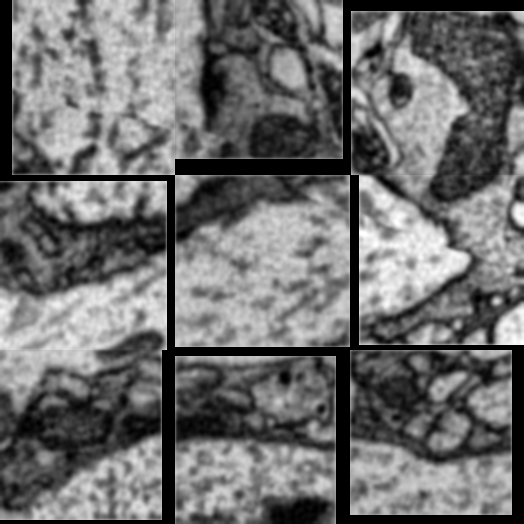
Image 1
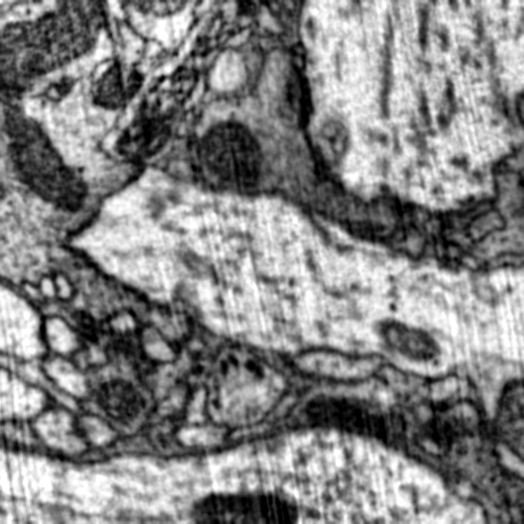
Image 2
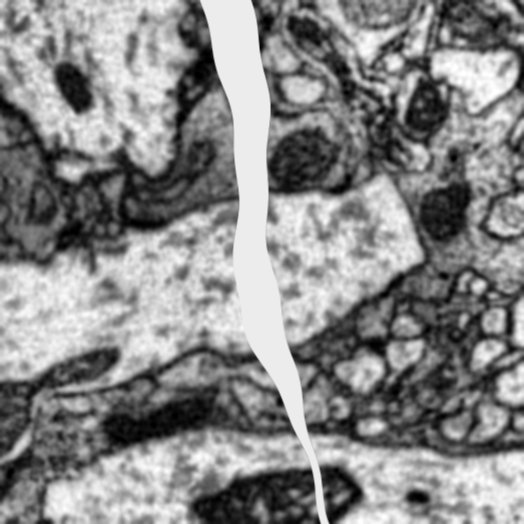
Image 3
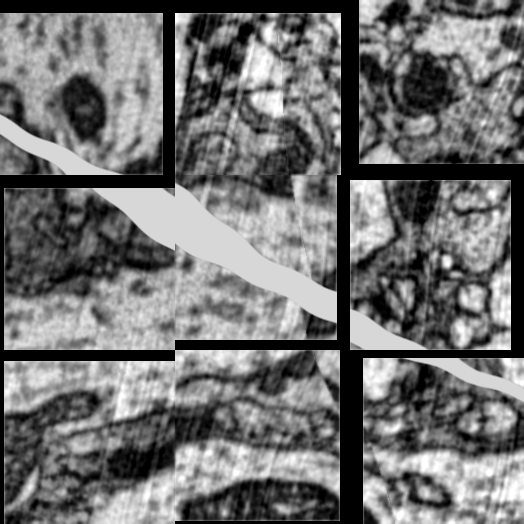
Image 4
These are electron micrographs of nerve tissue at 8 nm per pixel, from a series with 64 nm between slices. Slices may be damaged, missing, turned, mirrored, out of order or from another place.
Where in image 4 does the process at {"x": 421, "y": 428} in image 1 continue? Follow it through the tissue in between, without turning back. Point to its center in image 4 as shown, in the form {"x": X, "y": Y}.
{"x": 468, "y": 424}

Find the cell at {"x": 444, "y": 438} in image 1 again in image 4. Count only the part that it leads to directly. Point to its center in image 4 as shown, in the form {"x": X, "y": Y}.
{"x": 500, "y": 418}

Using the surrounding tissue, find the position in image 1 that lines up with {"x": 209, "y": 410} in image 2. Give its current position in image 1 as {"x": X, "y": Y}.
{"x": 329, "y": 412}

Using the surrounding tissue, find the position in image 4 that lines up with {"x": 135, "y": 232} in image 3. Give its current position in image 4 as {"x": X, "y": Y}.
{"x": 136, "y": 278}

